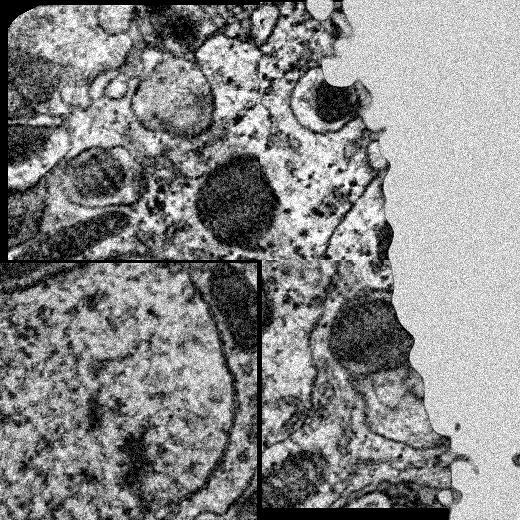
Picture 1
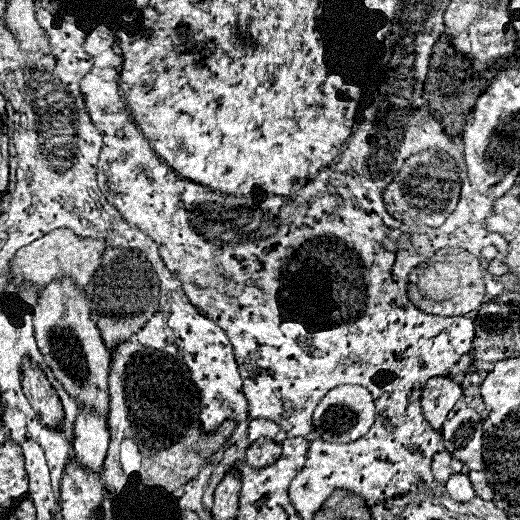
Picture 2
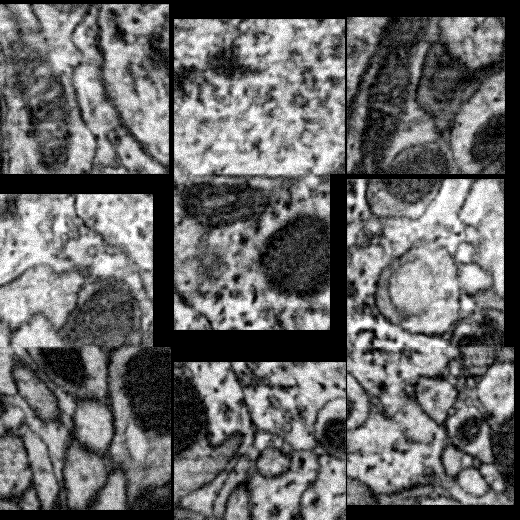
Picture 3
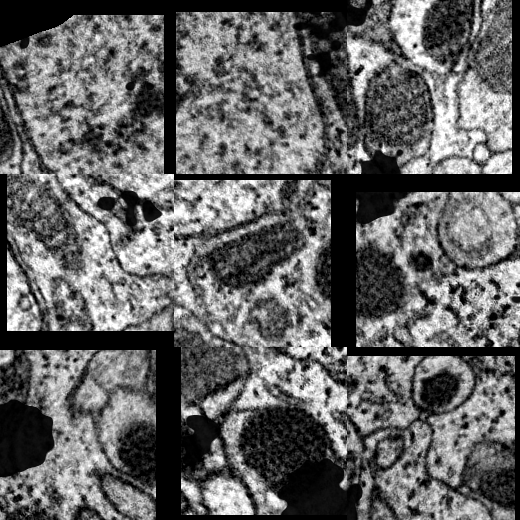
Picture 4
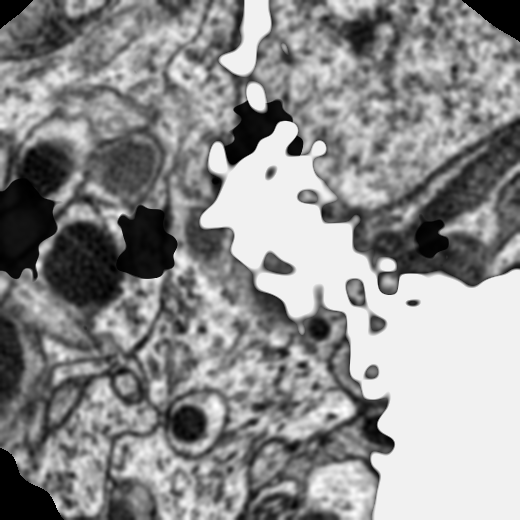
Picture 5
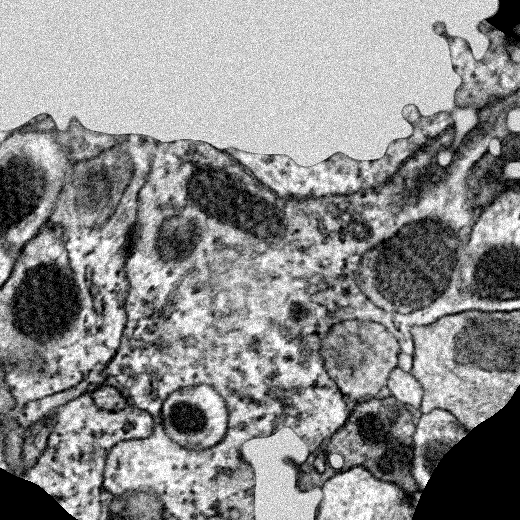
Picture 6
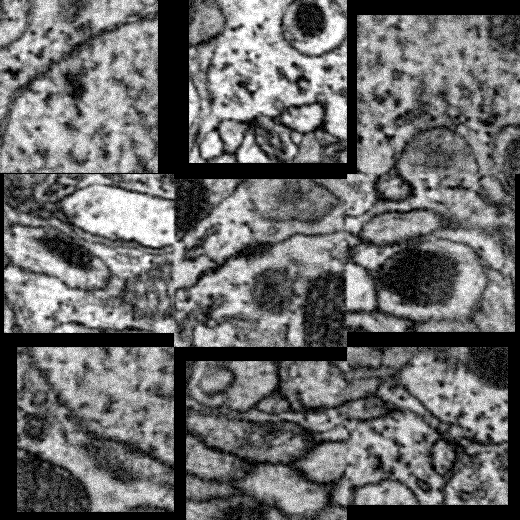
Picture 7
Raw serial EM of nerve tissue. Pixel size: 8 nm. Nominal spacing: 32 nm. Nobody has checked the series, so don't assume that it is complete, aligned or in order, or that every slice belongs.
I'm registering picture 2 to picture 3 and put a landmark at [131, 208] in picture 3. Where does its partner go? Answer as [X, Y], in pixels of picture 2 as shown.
[148, 188]

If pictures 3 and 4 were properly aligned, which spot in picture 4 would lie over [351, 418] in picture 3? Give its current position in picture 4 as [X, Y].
[460, 390]

